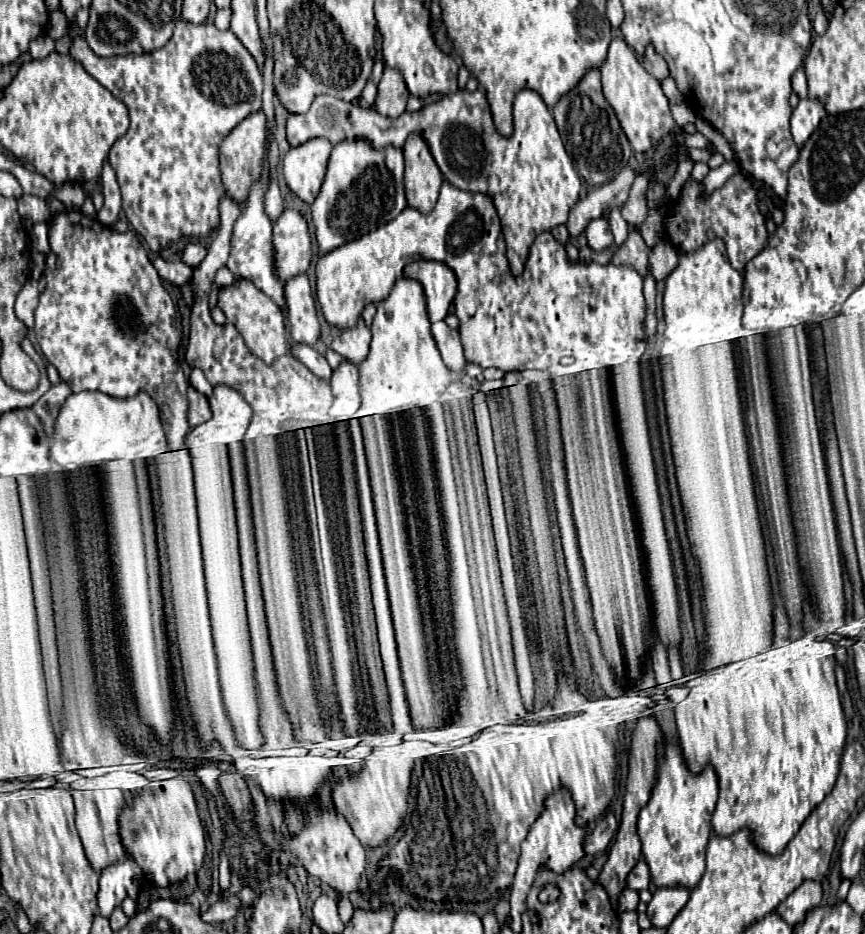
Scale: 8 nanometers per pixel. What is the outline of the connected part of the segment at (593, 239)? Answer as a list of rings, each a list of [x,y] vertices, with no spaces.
[[[596,218],[594,222],[590,222],[590,226],[586,228],[586,240],[588,246],[596,252],[606,250],[612,246],[612,232],[610,232],[610,224],[604,218]]]

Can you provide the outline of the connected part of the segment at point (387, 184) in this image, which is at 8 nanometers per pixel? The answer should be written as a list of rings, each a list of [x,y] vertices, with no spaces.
[[[364,140],[336,144],[330,154],[324,184],[312,204],[312,224],[320,254],[326,254],[392,222],[406,208],[402,174],[402,150],[394,146],[388,146],[386,150],[374,150]]]

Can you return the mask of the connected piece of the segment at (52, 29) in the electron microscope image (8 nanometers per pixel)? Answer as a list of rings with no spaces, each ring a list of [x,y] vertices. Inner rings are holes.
[[[60,10],[52,12],[52,14],[50,14],[48,36],[54,38],[54,40],[58,40],[58,38],[62,38],[66,32],[68,32],[68,20],[66,20],[66,16],[64,16]]]

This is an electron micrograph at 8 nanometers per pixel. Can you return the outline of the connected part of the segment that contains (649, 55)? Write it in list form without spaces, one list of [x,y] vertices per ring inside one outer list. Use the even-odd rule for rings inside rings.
[[[652,45],[646,47],[646,54],[644,54],[644,58],[642,58],[642,64],[644,64],[644,68],[646,68],[656,80],[660,80],[660,82],[670,76],[666,60],[664,60],[660,54],[654,52],[654,47]]]

